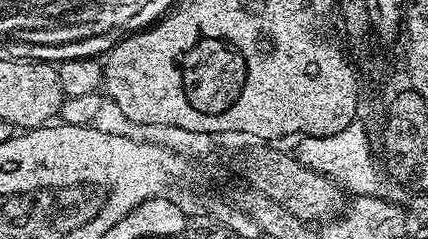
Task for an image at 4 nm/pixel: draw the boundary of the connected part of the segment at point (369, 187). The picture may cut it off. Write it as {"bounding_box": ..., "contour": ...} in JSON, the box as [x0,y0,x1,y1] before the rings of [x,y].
{"bounding_box":[294,119,408,204],"contour":[[[357,119],[348,129],[328,137],[303,136],[294,149],[295,158],[298,158],[306,168],[330,177],[351,196],[372,196],[403,204],[403,199],[407,198],[408,193],[386,173],[375,152],[373,155],[370,139],[362,122],[363,120]]]}

